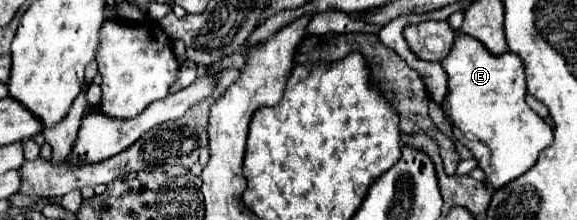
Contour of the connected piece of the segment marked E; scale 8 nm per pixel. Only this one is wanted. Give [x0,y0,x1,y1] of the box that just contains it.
[441,33,553,189]

